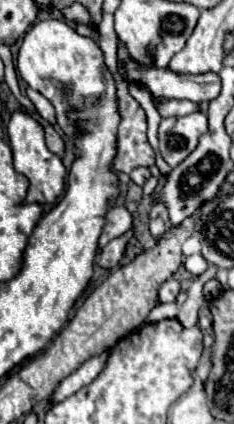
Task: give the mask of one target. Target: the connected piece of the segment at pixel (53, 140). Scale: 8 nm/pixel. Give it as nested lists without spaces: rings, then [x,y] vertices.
[[[41,120],[41,124],[43,124],[43,128],[45,128],[45,138],[47,138],[49,150],[51,150],[53,154],[57,154],[59,158],[63,158],[63,154],[65,154],[65,142],[63,142],[63,138],[55,132],[55,128],[53,128],[49,122]]]

